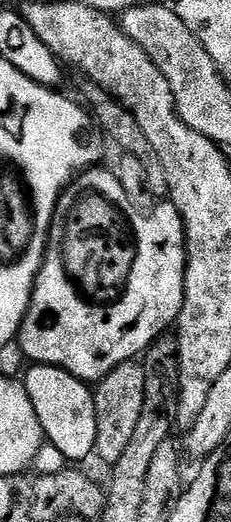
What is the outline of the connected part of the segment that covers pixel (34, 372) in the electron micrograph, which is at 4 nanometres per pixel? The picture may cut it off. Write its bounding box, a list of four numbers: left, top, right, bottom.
[23,364,97,461]

